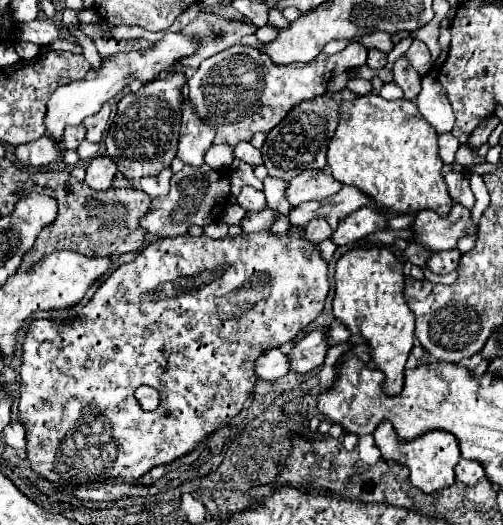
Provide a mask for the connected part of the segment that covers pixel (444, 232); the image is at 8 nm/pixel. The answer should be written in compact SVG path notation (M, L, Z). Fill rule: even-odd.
M453 204L447 218L437 216L433 210L421 210L415 214L411 224L413 242L427 250L451 250L457 246L457 240L473 230L471 212L459 204Z

